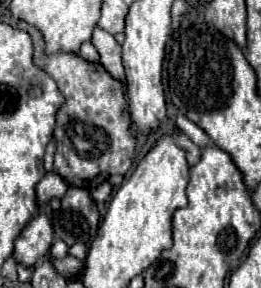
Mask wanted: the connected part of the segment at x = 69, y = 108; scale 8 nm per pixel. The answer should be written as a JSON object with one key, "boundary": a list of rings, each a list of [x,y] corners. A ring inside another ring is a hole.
{"boundary":[[[18,21],[18,29],[30,33],[34,45],[34,65],[48,73],[64,95],[64,105],[56,113],[56,153],[54,171],[66,179],[66,183],[82,189],[94,189],[110,175],[126,175],[132,165],[132,149],[136,145],[130,133],[128,115],[124,115],[124,85],[114,79],[100,63],[88,63],[74,53],[44,55],[42,35],[28,23]]]}

